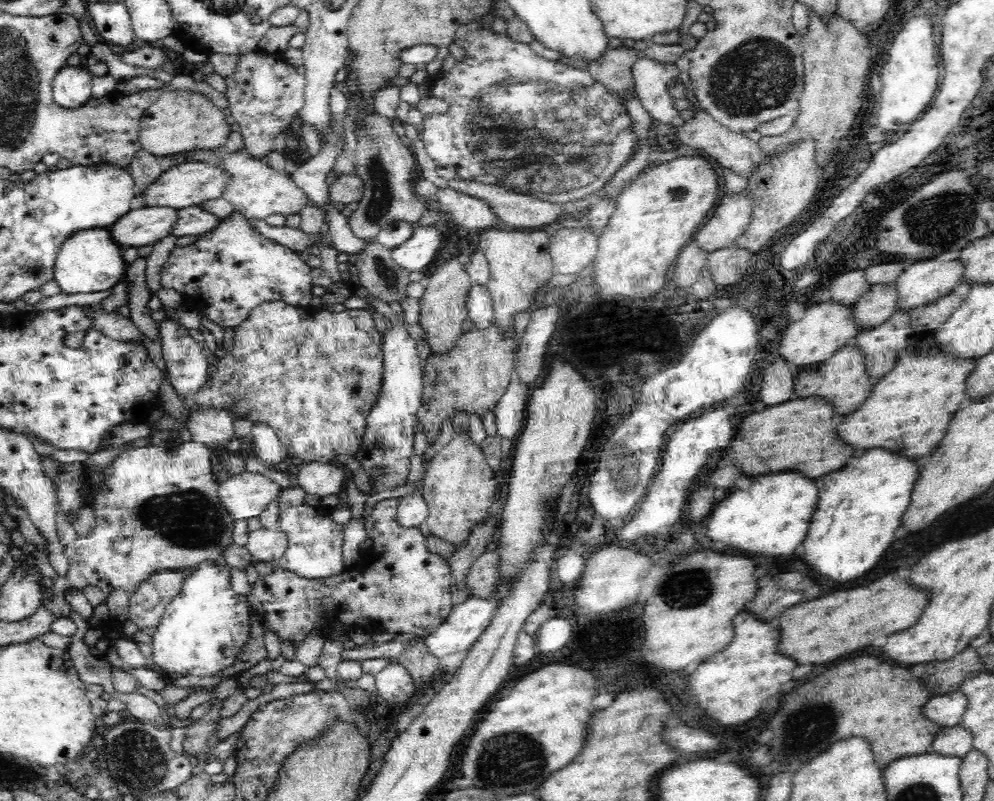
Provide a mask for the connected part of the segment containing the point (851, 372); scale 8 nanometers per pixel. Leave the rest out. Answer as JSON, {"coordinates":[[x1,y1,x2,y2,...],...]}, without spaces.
{"coordinates":[[854,343,839,348,828,360,819,362,813,369,798,371,795,382,796,386,793,383,793,388,796,388,798,398,822,398,836,414,850,414,852,410,856,410,856,406,859,407,868,398,869,392,875,385,870,381,870,377,865,376,863,356]]}

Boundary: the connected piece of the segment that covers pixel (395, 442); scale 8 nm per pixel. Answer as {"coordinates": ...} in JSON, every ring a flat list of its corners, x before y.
{"coordinates":[[398,314,396,328,386,330,381,336,382,374,381,386,376,402,366,418,364,436,360,450,354,456,368,471,370,467,384,463,388,467,388,474,383,479,385,484,396,483,396,488,406,485,411,469,411,458,414,452,414,426,417,423,418,409,423,405,423,371,422,360,416,351,416,340,408,334,408,324,404,314]]}

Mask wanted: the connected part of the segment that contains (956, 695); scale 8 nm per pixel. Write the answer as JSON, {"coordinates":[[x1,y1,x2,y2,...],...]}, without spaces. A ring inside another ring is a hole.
{"coordinates":[[960,689,945,695,934,695,920,708,921,716,939,728,957,724,965,710,965,696]]}

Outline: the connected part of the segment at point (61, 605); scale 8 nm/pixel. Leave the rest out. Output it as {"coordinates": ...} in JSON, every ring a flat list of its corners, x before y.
{"coordinates":[[183,442,171,449,149,444,124,451,124,454,114,459,112,466,108,466,103,490,92,502,97,526,86,537,78,537,65,546,64,554,69,560,68,572,64,577,53,580,54,586,50,589,54,596,43,596,41,605,54,618,68,617,71,607,67,603,67,593,71,590,96,586,104,590,106,595,120,590,130,596,140,586,140,582,158,571,183,571,205,559,216,561,222,558,224,550,233,544,235,520,230,518,218,501,218,486,213,472,212,450,201,442]]}

